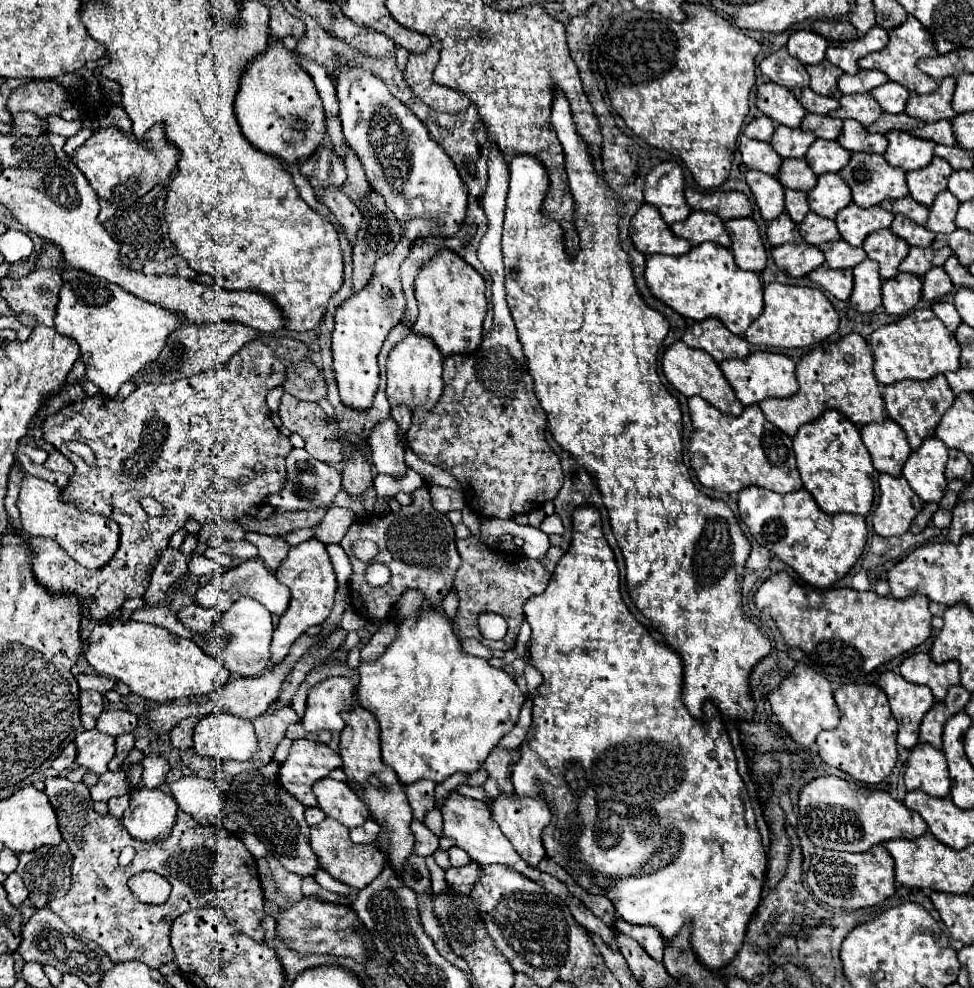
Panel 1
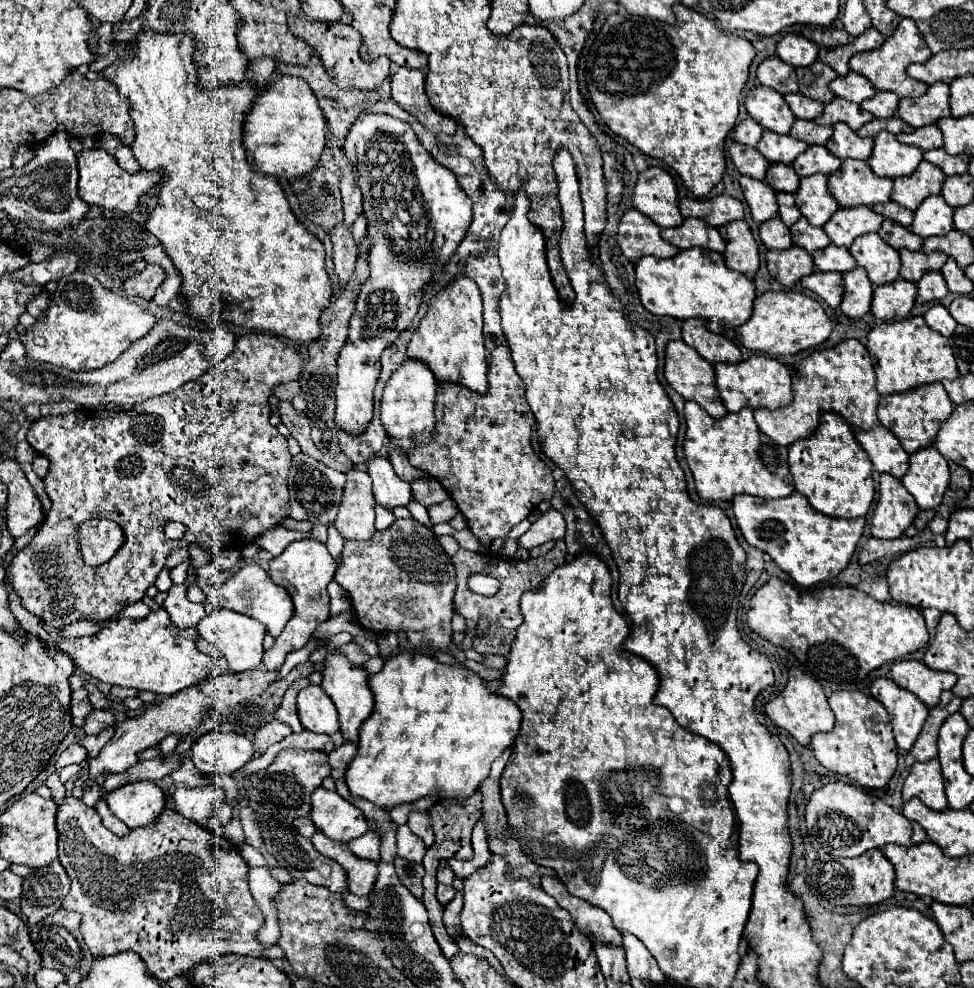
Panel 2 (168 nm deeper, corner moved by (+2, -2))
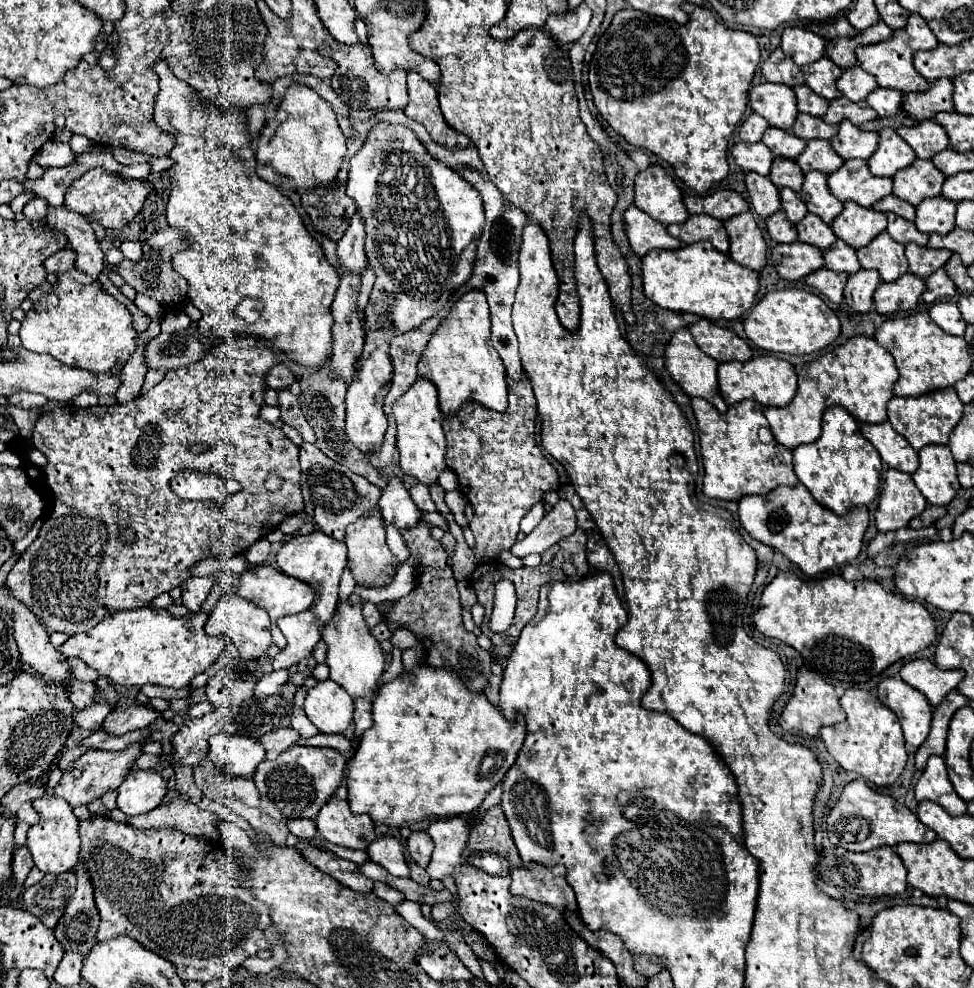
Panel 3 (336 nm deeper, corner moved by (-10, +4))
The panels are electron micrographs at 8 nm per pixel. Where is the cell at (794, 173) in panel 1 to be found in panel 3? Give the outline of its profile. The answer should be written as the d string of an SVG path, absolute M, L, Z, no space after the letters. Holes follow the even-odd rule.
M775 157L773 165L771 165L769 179L777 187L789 187L789 189L799 193L801 185L803 185L803 171L799 169L799 165L793 159L779 159L779 157Z

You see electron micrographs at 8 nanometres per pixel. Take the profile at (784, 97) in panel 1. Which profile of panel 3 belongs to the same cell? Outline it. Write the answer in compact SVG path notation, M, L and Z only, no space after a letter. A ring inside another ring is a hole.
M759 83L749 91L749 103L755 113L765 117L771 127L789 131L799 115L797 97L783 83Z

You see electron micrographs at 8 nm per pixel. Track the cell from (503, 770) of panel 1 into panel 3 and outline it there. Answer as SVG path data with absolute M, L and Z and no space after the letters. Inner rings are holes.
M495 805L491 807L483 821L477 825L477 829L471 831L469 835L469 843L463 851L463 857L467 857L469 853L475 853L475 851L493 851L493 853L499 853L503 855L511 865L515 867L521 867L521 857L517 853L517 847L513 843L513 837L511 837L511 829L509 829L509 823L505 819L505 813L501 809L501 805Z

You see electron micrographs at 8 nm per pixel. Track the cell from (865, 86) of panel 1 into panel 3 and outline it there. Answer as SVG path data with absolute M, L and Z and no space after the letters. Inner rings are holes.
M859 65L845 69L843 75L837 79L837 89L851 101L865 101L867 95L877 87L879 87L877 79Z

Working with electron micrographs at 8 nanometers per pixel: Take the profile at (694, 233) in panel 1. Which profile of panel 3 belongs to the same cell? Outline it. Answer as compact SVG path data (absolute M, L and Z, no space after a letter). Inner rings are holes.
M691 215L685 223L669 225L669 235L679 239L681 243L697 243L697 241L709 241L715 249L727 253L729 249L729 235L723 223L709 215Z

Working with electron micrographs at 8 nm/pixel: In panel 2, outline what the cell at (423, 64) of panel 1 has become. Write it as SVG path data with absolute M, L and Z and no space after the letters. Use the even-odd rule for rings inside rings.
M399 67L397 73L393 73L393 77L391 77L391 97L399 103L399 107L403 107L407 113L411 113L433 135L439 135L439 133L455 135L457 123L451 117L437 113L429 105L423 83L425 83L423 71Z

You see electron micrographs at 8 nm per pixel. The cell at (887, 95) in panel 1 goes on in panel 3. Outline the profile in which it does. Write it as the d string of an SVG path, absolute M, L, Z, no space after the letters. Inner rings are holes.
M875 89L873 93L869 93L867 97L869 107L873 107L879 117L893 117L901 111L901 103L903 103L903 93L895 91L895 89Z

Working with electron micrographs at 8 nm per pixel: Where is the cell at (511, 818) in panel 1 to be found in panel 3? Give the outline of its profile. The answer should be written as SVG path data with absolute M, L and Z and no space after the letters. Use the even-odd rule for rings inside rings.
M529 863L521 867L511 867L511 893L555 905L559 911L577 909L575 893L567 883L567 869L543 867L539 863Z

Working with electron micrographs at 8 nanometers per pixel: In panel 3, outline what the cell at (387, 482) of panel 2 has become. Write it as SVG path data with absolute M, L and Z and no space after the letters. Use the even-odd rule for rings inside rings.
M399 477L389 479L387 487L381 491L379 507L381 507L383 521L393 523L399 529L409 529L421 517L421 511L417 509L415 501L411 499L409 491L405 489L405 485Z

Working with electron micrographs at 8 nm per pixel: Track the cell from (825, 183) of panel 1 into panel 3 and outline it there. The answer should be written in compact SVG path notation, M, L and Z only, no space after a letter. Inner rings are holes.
M809 171L805 175L805 183L799 195L805 201L807 209L819 215L825 223L831 223L843 211L843 203L829 191L825 173Z

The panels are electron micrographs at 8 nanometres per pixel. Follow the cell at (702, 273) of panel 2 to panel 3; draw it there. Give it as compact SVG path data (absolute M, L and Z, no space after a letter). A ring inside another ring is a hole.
M693 243L683 245L677 251L649 251L643 259L641 271L643 271L643 291L647 299L651 299L655 305L663 309L671 309L677 313L695 313L699 317L719 321L719 319L739 319L745 311L749 311L755 303L755 295L759 291L759 275L747 267L737 265L731 261L727 253L717 251L709 243Z

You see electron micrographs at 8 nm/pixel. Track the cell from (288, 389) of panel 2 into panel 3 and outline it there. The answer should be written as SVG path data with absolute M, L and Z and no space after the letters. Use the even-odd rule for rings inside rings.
M277 365L275 369L271 369L271 373L267 373L267 385L271 389L287 389L291 383L295 383L295 375L285 367L285 365Z

